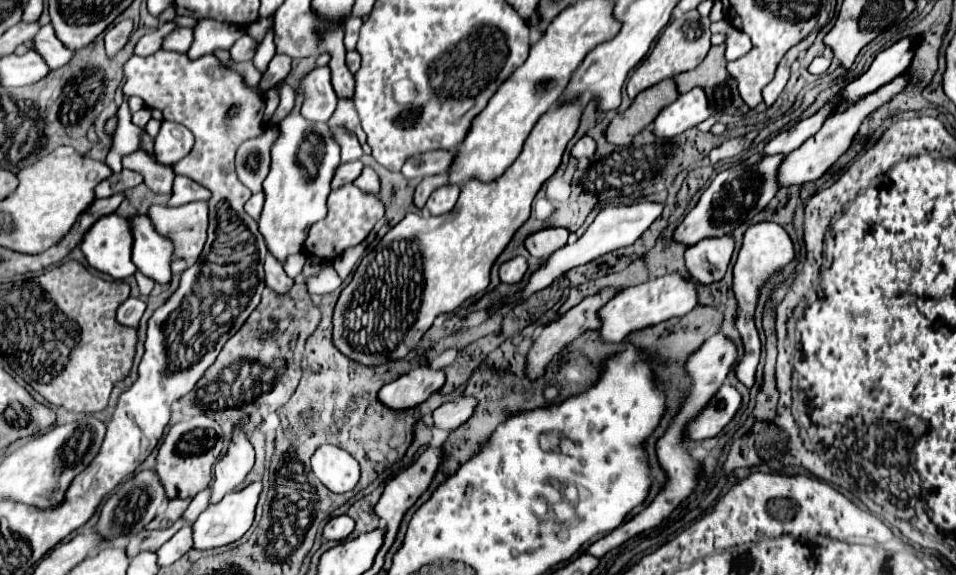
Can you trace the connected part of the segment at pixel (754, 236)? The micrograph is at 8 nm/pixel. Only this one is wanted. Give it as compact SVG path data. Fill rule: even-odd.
M762 221L762 223L748 227L748 231L744 233L742 249L738 253L738 261L734 265L734 293L738 299L738 307L740 307L736 327L744 339L744 357L736 365L736 375L746 387L754 385L756 367L760 363L760 335L758 335L758 329L754 325L754 311L756 311L760 287L764 287L764 283L774 273L778 273L782 267L786 267L792 261L794 261L794 243L782 225L772 223L772 221Z

